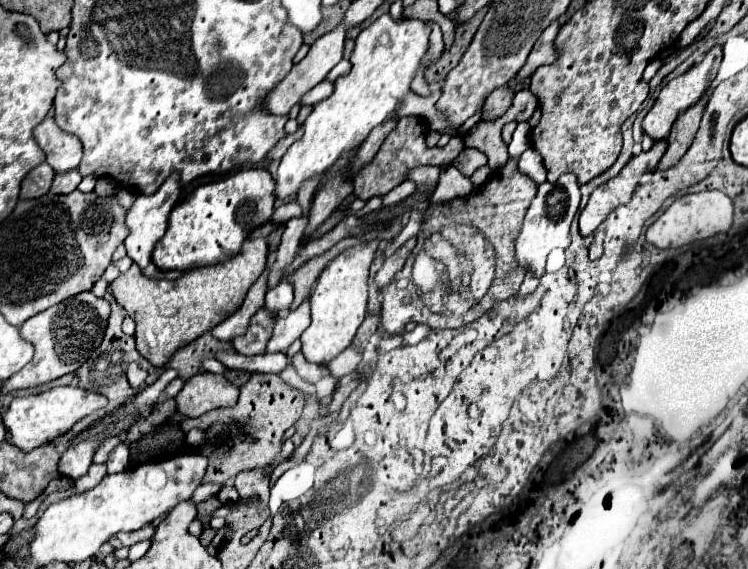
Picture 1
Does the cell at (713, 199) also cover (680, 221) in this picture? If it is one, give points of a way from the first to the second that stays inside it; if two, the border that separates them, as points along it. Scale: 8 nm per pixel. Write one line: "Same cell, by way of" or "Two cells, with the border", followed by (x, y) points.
Same cell, by way of (681, 219)

